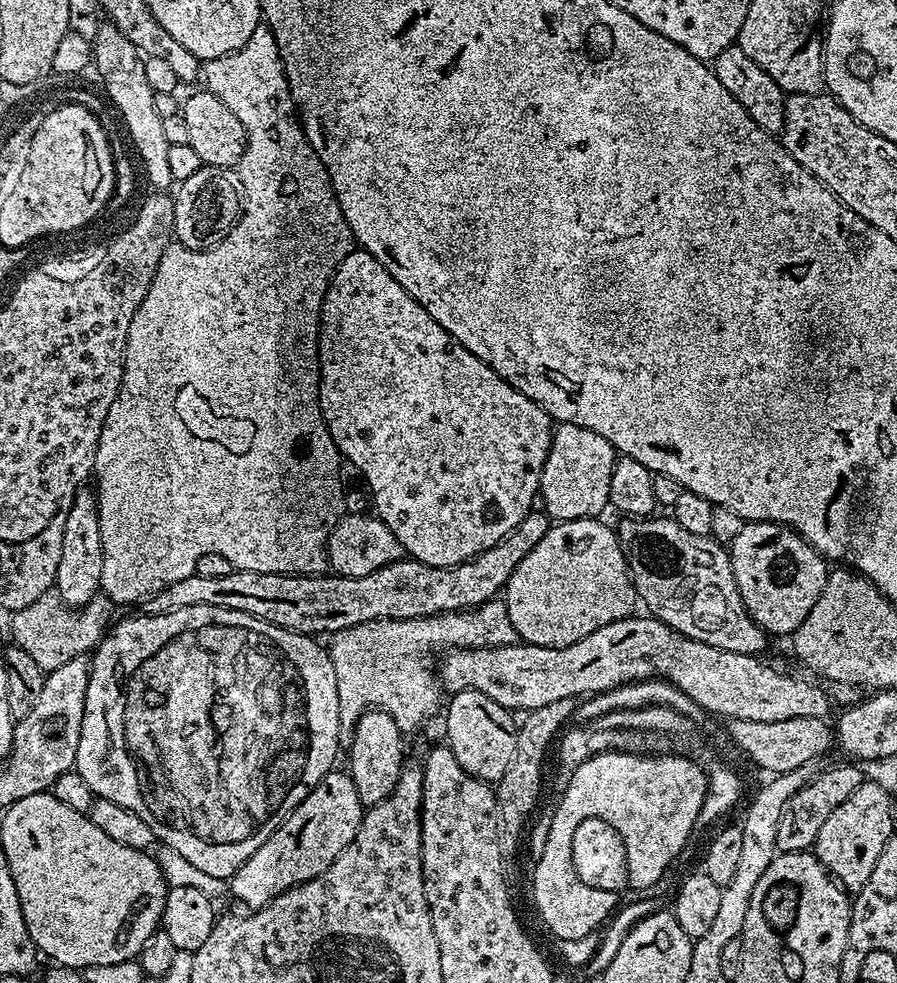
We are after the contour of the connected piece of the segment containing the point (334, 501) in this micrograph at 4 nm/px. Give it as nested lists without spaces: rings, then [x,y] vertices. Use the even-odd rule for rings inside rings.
[[[261,26],[254,30],[254,34],[246,42],[246,46],[242,46],[236,52],[226,54],[222,58],[214,58],[213,60],[203,61],[202,64],[202,84],[209,92],[213,92],[218,98],[222,98],[222,102],[226,102],[226,106],[230,106],[230,110],[238,117],[238,122],[242,122],[242,126],[248,135],[248,141],[244,147],[244,153],[239,162],[239,167],[244,168],[244,173],[238,176],[239,183],[242,185],[242,211],[239,220],[232,225],[232,229],[228,235],[215,244],[213,248],[207,248],[205,252],[198,250],[190,250],[183,248],[181,244],[171,243],[166,251],[162,254],[162,258],[158,262],[158,270],[154,274],[154,278],[150,282],[150,290],[146,290],[146,298],[142,298],[142,302],[138,306],[138,310],[134,314],[134,318],[130,322],[130,330],[126,338],[126,346],[124,347],[124,369],[122,370],[122,382],[118,394],[114,398],[114,406],[110,406],[110,414],[106,414],[106,422],[102,426],[102,434],[98,442],[98,450],[96,451],[96,466],[94,469],[94,491],[96,494],[96,505],[98,506],[98,514],[100,515],[100,529],[102,530],[102,550],[104,557],[102,558],[102,578],[100,579],[100,587],[103,595],[107,596],[112,601],[113,605],[120,606],[120,604],[134,604],[143,602],[148,597],[153,596],[155,592],[161,592],[163,588],[168,588],[174,582],[178,582],[181,578],[193,575],[195,573],[195,564],[198,558],[201,558],[200,552],[205,554],[218,554],[224,552],[223,557],[226,562],[236,560],[233,569],[238,565],[244,564],[241,572],[253,572],[256,568],[301,568],[304,573],[311,569],[311,564],[316,559],[321,559],[322,549],[325,547],[328,539],[328,534],[332,530],[333,524],[336,523],[338,517],[341,515],[340,499],[343,498],[344,492],[340,489],[340,464],[342,465],[342,457],[336,448],[334,438],[330,438],[330,430],[326,426],[324,416],[320,413],[320,401],[318,399],[318,389],[320,387],[320,311],[322,310],[322,302],[324,295],[328,289],[328,282],[331,280],[333,274],[336,273],[336,267],[344,261],[350,253],[354,251],[354,241],[352,239],[352,231],[346,222],[346,218],[342,214],[342,210],[336,201],[336,195],[332,189],[332,183],[328,180],[328,172],[324,169],[324,165],[320,162],[319,151],[311,148],[308,144],[307,138],[304,136],[304,129],[298,119],[298,109],[292,103],[292,94],[288,90],[288,79],[284,73],[284,64],[280,61],[280,51],[274,42],[274,34],[266,26]],[[256,398],[266,398],[266,422],[260,422],[262,426],[266,424],[266,430],[262,428],[260,436],[264,436],[260,442],[252,442],[250,450],[246,454],[240,456],[232,456],[232,448],[224,446],[224,418],[232,416],[232,404],[242,404],[244,412],[250,414],[252,412],[252,400]]]

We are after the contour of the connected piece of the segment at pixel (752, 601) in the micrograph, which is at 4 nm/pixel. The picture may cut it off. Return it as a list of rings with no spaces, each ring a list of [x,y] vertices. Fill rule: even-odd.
[[[768,520],[745,523],[742,534],[738,534],[738,538],[734,538],[734,542],[730,545],[730,555],[734,582],[738,586],[745,606],[748,607],[752,621],[773,637],[776,635],[788,638],[795,634],[798,626],[802,626],[806,614],[810,614],[810,610],[814,610],[814,602],[818,602],[828,581],[830,568],[824,557],[815,552],[809,544],[800,548],[800,544],[796,544],[796,540],[792,540],[792,533],[784,536],[783,524],[772,524]]]

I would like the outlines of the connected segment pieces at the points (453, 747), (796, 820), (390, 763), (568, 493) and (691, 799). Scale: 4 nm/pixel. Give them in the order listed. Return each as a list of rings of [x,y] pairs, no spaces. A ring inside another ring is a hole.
[[[466,689],[455,693],[448,704],[448,713],[444,716],[444,732],[448,735],[446,746],[454,754],[458,766],[470,775],[485,782],[495,782],[506,774],[510,758],[516,745],[516,726],[512,721],[513,713],[507,708],[490,702],[486,694]]]
[[[852,762],[844,763],[848,764],[836,764],[825,772],[817,771],[807,786],[786,802],[776,834],[776,846],[780,852],[811,849],[818,838],[818,830],[822,830],[826,818],[830,818],[830,814],[834,814],[834,810],[838,810],[838,806],[842,806],[842,802],[846,802],[846,798],[850,798],[850,794],[854,794],[854,790],[858,790],[858,786],[864,783],[866,773],[860,769],[863,767]]]
[[[366,710],[356,719],[356,726],[352,729],[350,737],[352,749],[348,752],[346,771],[352,777],[361,805],[377,804],[392,792],[400,777],[400,769],[406,763],[404,744],[400,739],[400,727],[396,725],[389,712]]]
[[[557,423],[552,433],[550,450],[546,454],[544,469],[540,474],[538,500],[543,511],[547,512],[549,517],[556,522],[599,517],[600,511],[609,507],[610,474],[617,459],[616,449],[610,446],[610,442],[606,442],[606,438],[602,438],[602,434],[594,434],[594,430],[586,430],[582,426]]]
[[[611,750],[592,755],[588,760],[575,765],[571,769],[572,777],[568,780],[568,785],[564,788],[564,797],[560,800],[560,805],[556,808],[556,813],[551,813],[548,822],[548,837],[544,843],[542,854],[535,861],[536,873],[532,876],[532,900],[536,903],[536,912],[544,919],[544,924],[553,932],[553,937],[559,939],[580,940],[583,936],[591,936],[597,931],[595,929],[600,923],[613,915],[617,907],[616,896],[610,889],[604,888],[607,884],[626,884],[629,889],[648,887],[651,884],[660,884],[663,881],[664,871],[672,864],[672,859],[684,848],[684,843],[688,840],[688,835],[692,832],[692,827],[697,826],[700,819],[700,811],[703,810],[704,798],[709,793],[708,780],[701,765],[695,759],[687,756],[675,754],[637,754],[632,750]],[[580,836],[580,868],[584,872],[593,872],[596,875],[596,884],[600,888],[595,888],[592,884],[587,884],[582,877],[576,873],[576,842]]]

